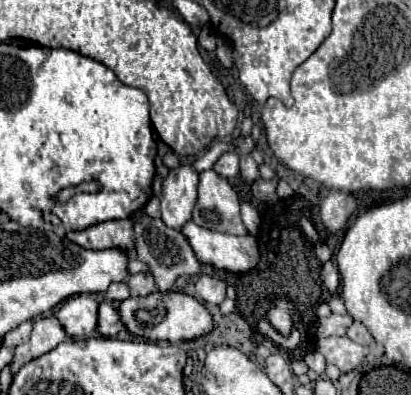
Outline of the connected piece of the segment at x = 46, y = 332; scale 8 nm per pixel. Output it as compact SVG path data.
M46 316L34 320L32 336L26 344L20 344L14 348L14 360L12 360L12 372L18 372L20 366L30 362L32 358L38 358L50 350L54 350L60 342L68 338L62 324L58 324L56 316Z

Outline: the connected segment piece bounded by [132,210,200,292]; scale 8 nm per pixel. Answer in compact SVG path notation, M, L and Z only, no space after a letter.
M138 210L132 216L132 226L134 226L134 240L136 240L136 258L150 266L160 292L168 292L178 276L192 276L200 270L200 262L196 260L188 240L180 230L168 228L160 218L148 218L144 210Z

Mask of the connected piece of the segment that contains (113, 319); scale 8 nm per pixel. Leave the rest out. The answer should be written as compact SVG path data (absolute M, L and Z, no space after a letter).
M102 302L98 310L98 332L108 338L116 338L120 332L124 332L126 326L122 324L122 318L118 316L118 308L110 302Z

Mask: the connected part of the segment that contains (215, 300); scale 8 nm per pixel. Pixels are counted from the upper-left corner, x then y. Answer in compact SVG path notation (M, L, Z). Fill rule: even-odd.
M198 274L196 282L196 292L204 302L210 304L222 304L226 298L226 284L220 278L212 278L208 274Z

